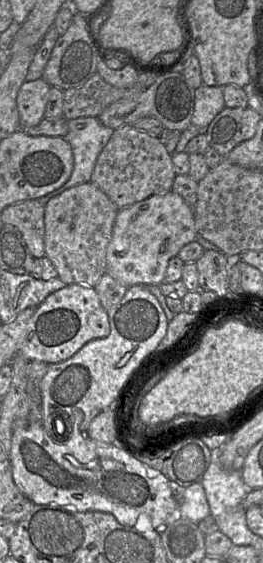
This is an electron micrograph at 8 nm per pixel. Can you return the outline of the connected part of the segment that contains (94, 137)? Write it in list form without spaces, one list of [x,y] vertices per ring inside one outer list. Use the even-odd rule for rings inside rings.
[[[83,117],[68,121],[65,140],[73,153],[74,165],[70,178],[60,188],[38,198],[41,204],[74,186],[91,182],[97,159],[113,135],[114,129],[104,126],[98,117]]]

